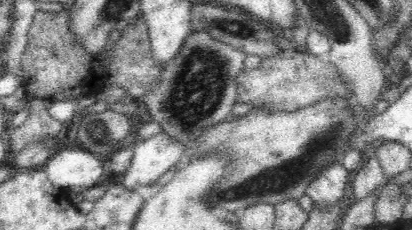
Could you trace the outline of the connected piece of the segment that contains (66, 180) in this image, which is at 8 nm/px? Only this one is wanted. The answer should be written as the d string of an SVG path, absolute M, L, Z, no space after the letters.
M61 150L44 166L50 184L69 191L72 187L87 189L106 182L106 163L86 150Z

